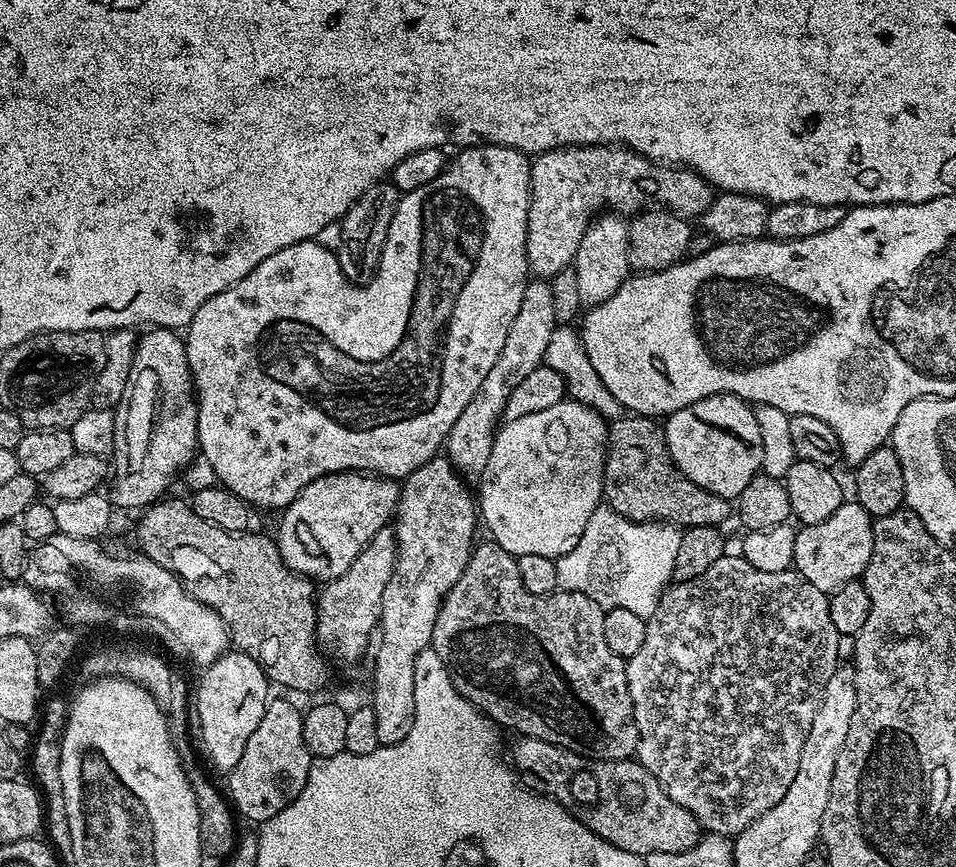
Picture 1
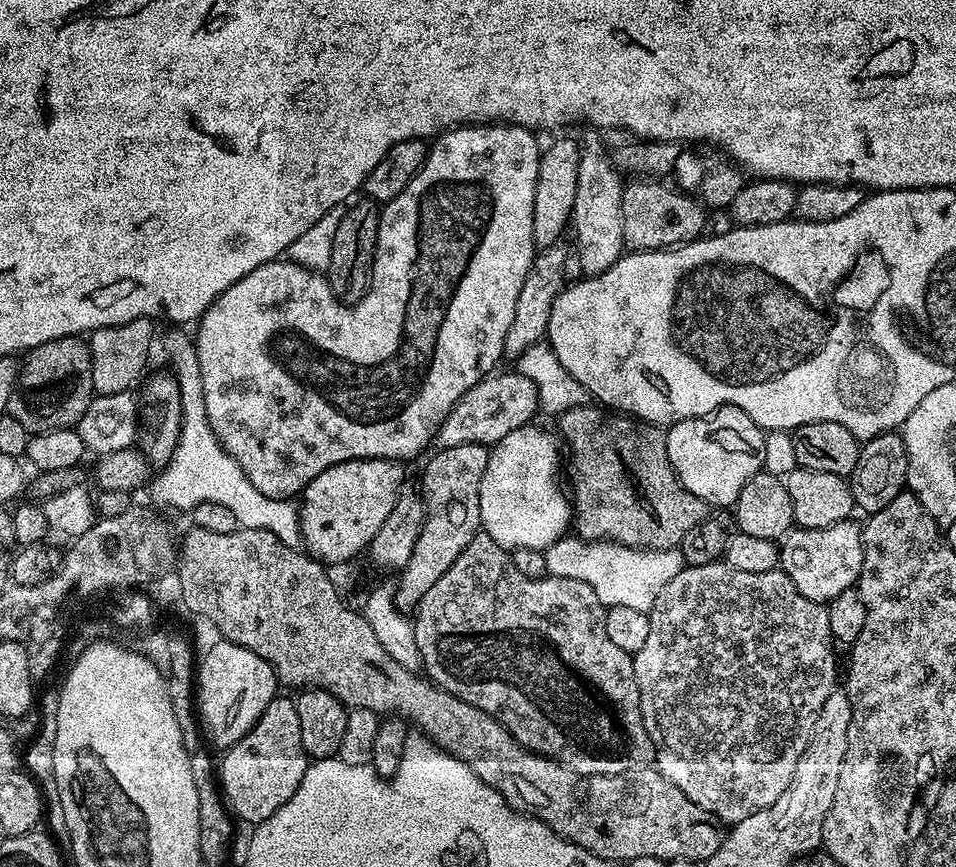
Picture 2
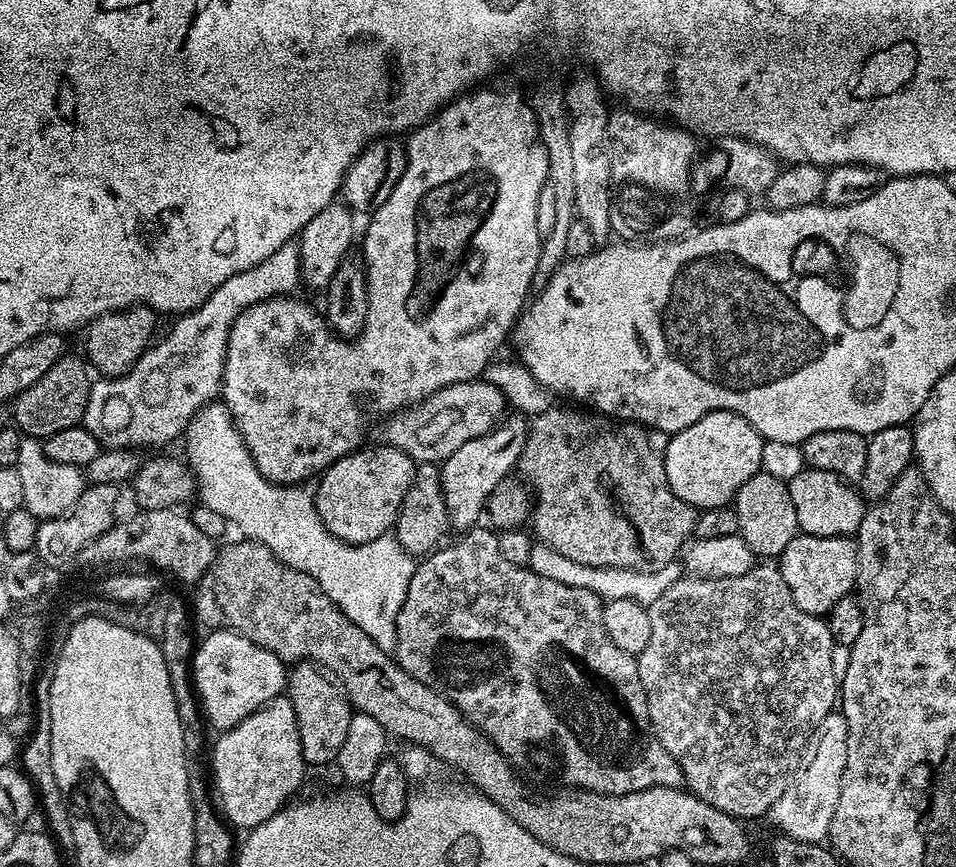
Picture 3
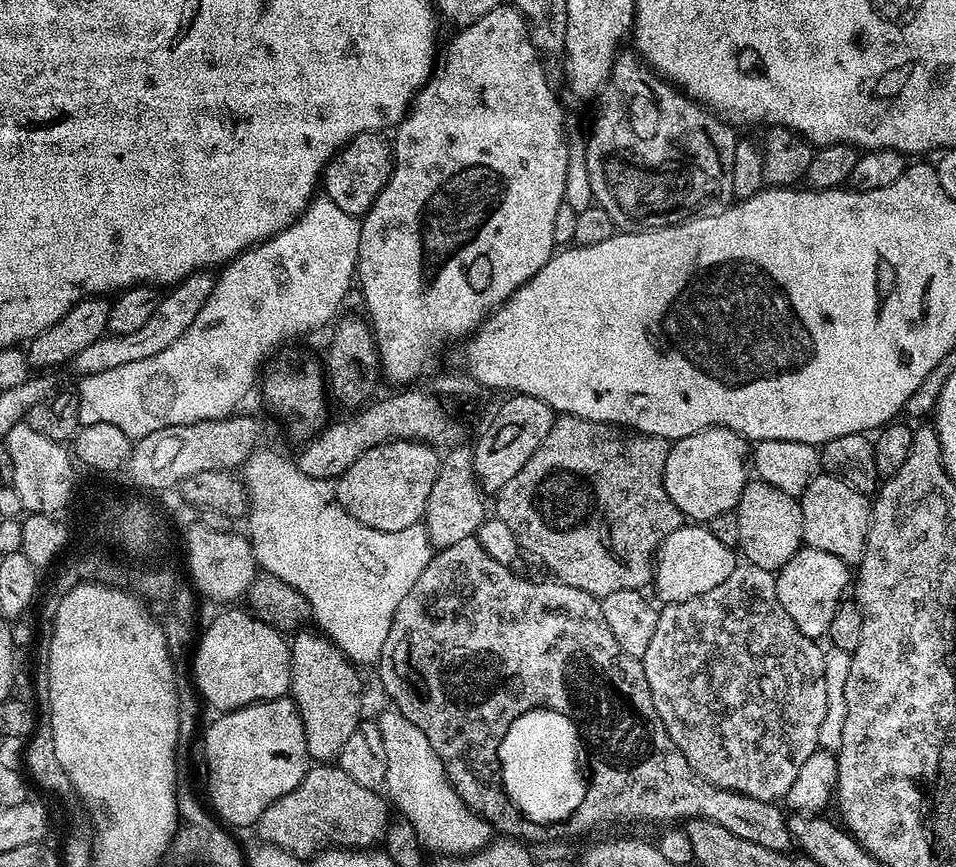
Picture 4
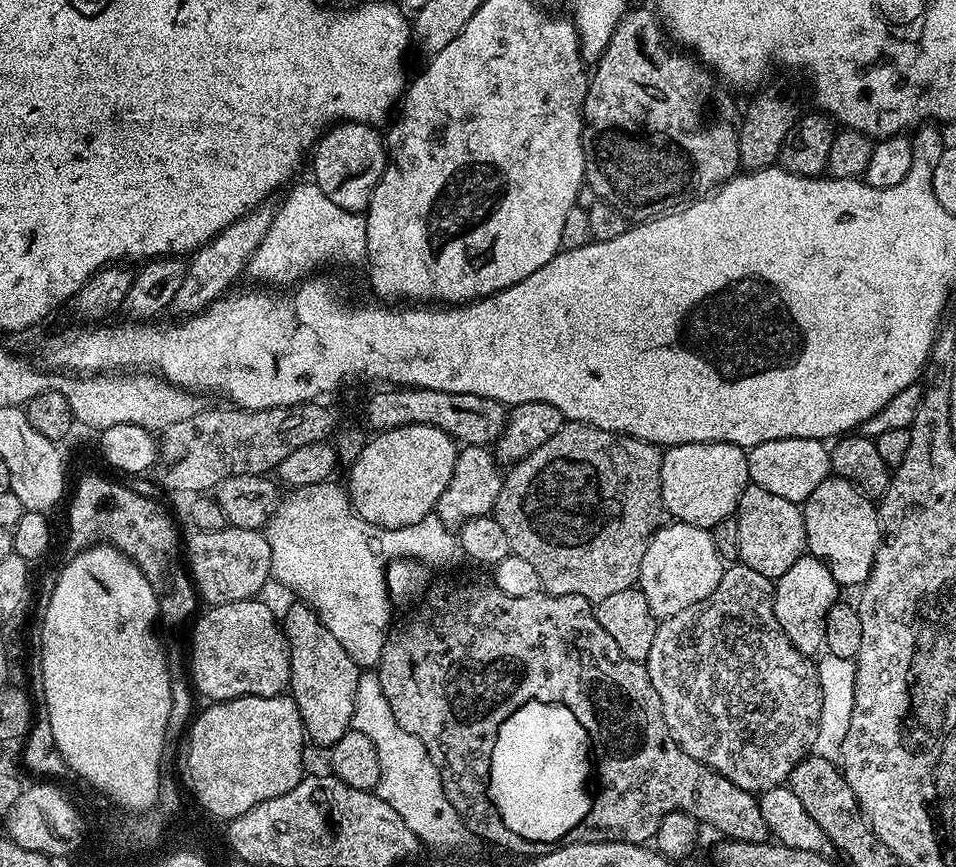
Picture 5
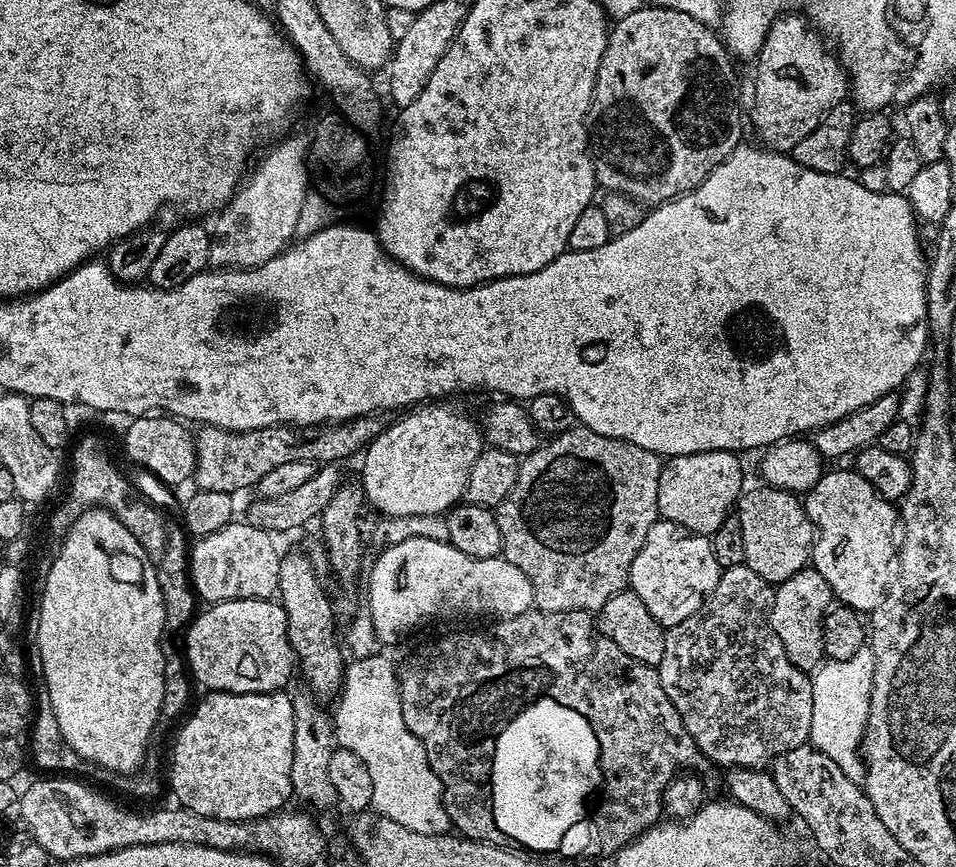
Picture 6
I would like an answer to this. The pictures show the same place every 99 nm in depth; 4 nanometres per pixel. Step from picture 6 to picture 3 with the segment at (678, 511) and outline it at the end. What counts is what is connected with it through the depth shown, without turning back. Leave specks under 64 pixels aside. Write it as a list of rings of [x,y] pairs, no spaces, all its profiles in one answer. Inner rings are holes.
[[[707,412],[698,422],[686,426],[686,430],[671,433],[664,451],[666,458],[666,478],[670,482],[670,490],[682,498],[691,508],[723,508],[731,505],[736,499],[736,491],[756,472],[761,471],[762,452],[765,439],[746,418],[736,412]]]

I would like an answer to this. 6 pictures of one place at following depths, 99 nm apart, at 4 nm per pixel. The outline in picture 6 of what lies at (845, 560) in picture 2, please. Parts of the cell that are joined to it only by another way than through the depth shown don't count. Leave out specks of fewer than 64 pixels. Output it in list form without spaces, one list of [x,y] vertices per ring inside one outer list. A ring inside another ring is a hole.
[[[811,566],[798,570],[798,574],[786,578],[775,589],[770,609],[772,629],[778,634],[790,662],[794,662],[796,668],[801,668],[806,673],[818,669],[825,659],[822,618],[833,600],[826,578],[822,578],[822,574],[818,574]]]

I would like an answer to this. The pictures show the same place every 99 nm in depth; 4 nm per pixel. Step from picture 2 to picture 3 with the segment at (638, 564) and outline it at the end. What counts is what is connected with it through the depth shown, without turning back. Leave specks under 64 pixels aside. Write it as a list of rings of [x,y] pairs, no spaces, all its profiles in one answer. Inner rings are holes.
[[[539,542],[533,543],[528,567],[531,568],[534,574],[538,574],[542,578],[550,578],[554,582],[562,582],[566,586],[578,586],[590,590],[605,602],[618,598],[630,598],[634,602],[645,606],[654,603],[675,580],[681,579],[682,576],[681,565],[676,562],[662,566],[653,572],[632,572],[628,568],[582,566],[580,562],[570,562],[570,558],[558,554],[552,548],[547,548]]]

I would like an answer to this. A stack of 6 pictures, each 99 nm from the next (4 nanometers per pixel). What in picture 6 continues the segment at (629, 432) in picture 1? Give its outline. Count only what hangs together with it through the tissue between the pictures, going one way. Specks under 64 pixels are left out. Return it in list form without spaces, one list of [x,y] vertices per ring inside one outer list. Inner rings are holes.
[[[573,426],[567,432],[562,432],[551,437],[549,442],[541,443],[538,450],[519,461],[516,469],[516,481],[510,494],[501,504],[497,504],[494,511],[498,518],[498,530],[502,530],[503,559],[509,560],[522,574],[526,574],[532,583],[532,598],[535,607],[542,612],[590,612],[597,613],[607,600],[614,598],[614,594],[625,591],[629,587],[628,575],[630,566],[642,550],[642,542],[646,542],[646,534],[650,526],[656,523],[660,516],[658,510],[658,478],[662,467],[661,457],[650,450],[642,450],[642,446],[634,446],[618,438],[606,438],[594,430],[583,426]]]

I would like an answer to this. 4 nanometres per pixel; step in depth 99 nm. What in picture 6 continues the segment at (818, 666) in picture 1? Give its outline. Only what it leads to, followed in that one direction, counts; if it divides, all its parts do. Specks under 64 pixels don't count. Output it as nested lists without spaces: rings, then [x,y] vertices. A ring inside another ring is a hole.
[[[747,564],[725,568],[718,586],[690,618],[664,633],[662,660],[658,665],[662,690],[674,702],[690,738],[709,761],[728,768],[759,768],[771,765],[783,752],[809,743],[813,713],[812,681],[809,673],[796,668],[786,654],[778,634],[772,629],[770,609],[773,585],[763,580]]]

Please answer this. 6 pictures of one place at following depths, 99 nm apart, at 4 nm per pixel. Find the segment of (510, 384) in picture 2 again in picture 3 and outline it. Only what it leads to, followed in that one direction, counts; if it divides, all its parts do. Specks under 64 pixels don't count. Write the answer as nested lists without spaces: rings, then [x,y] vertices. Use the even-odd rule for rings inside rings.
[[[483,378],[458,382],[438,390],[411,408],[404,408],[389,416],[382,424],[382,440],[390,447],[405,452],[417,464],[439,465],[450,458],[454,450],[460,449],[465,442],[470,442],[470,438],[491,432],[501,423],[505,412],[505,396],[494,385],[488,384]]]

